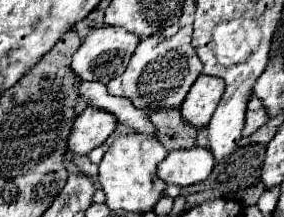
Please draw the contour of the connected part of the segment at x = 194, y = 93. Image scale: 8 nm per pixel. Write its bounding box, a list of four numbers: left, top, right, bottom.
[179,75,225,129]

